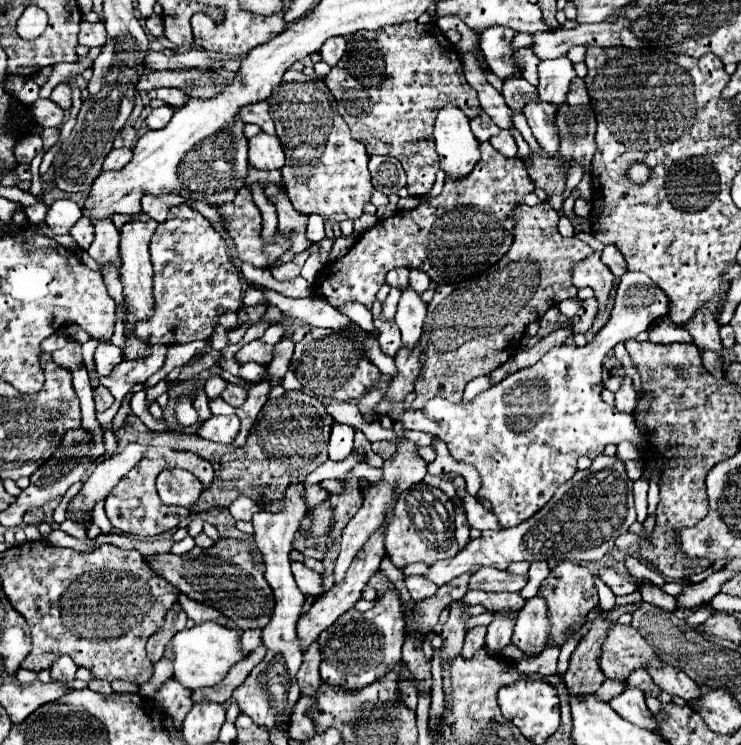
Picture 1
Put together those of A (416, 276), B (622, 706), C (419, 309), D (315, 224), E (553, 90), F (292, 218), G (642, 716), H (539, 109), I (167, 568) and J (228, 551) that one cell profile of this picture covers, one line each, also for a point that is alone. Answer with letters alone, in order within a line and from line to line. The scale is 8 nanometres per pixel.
A
B G
C
D
E
F
H
I J

